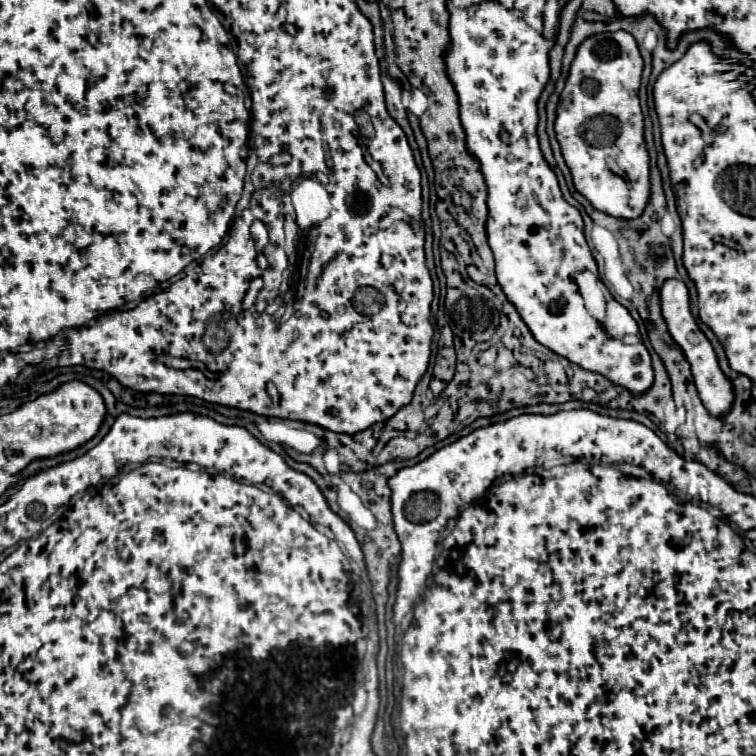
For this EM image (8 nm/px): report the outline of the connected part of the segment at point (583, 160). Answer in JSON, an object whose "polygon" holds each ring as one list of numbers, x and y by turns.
{"polygon":[[603,32,587,38,571,64,557,106,555,132,575,188,601,212,633,220,649,202,649,152,643,138,639,86,643,58,629,32]]}

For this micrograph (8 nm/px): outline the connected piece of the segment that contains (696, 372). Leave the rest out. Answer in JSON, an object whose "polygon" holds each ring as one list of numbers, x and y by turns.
{"polygon":[[669,278,663,284,663,288,661,288,661,310,663,310,663,318,669,326,669,334,673,336,677,346,685,352,685,356,691,364,695,386,697,386,697,392,701,394,701,400,705,404,705,408,709,410,709,414,727,414,729,406,733,406,733,382,723,374,711,342,699,330,699,326,697,326,697,322,691,314,689,290,687,290,685,282,681,282,677,278]]}

